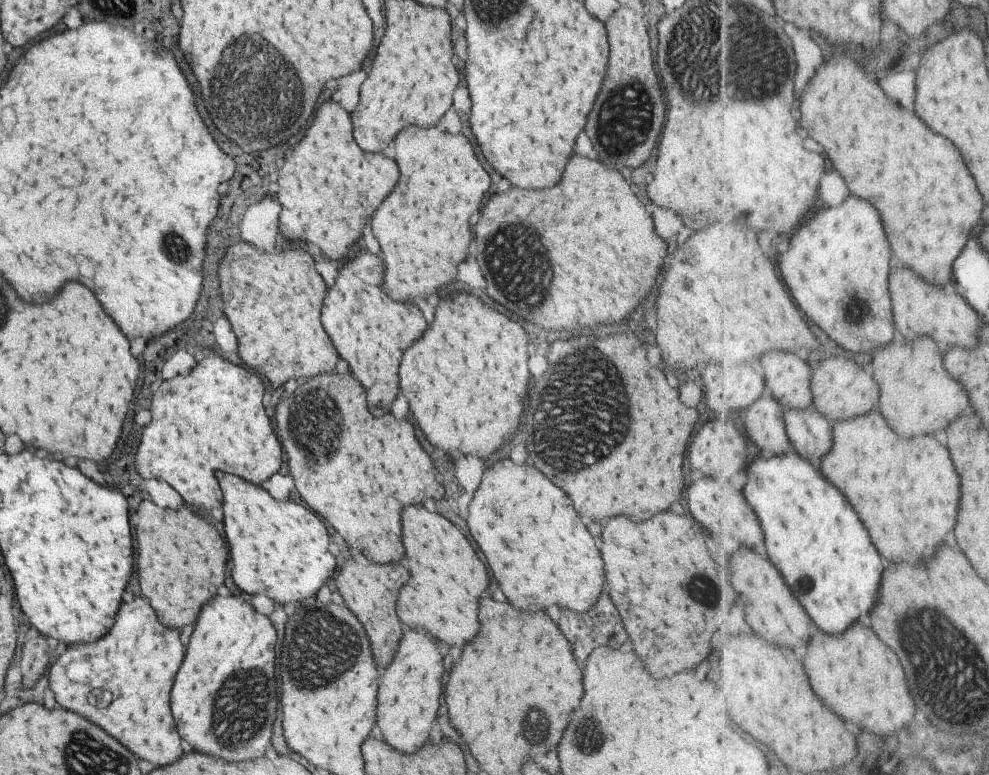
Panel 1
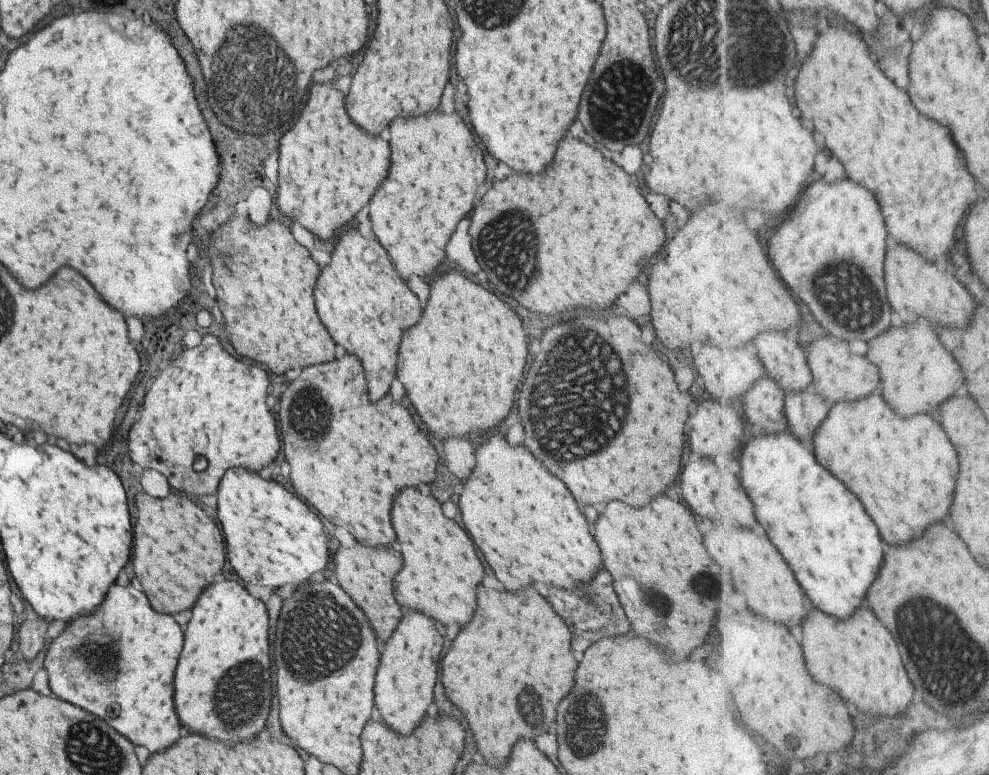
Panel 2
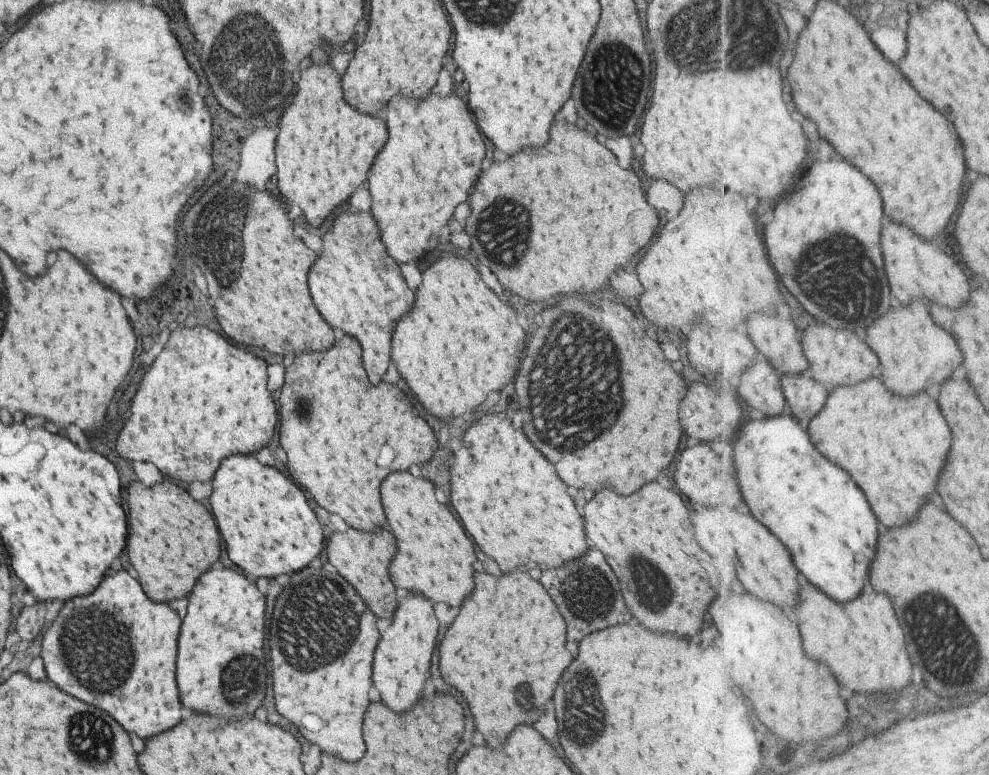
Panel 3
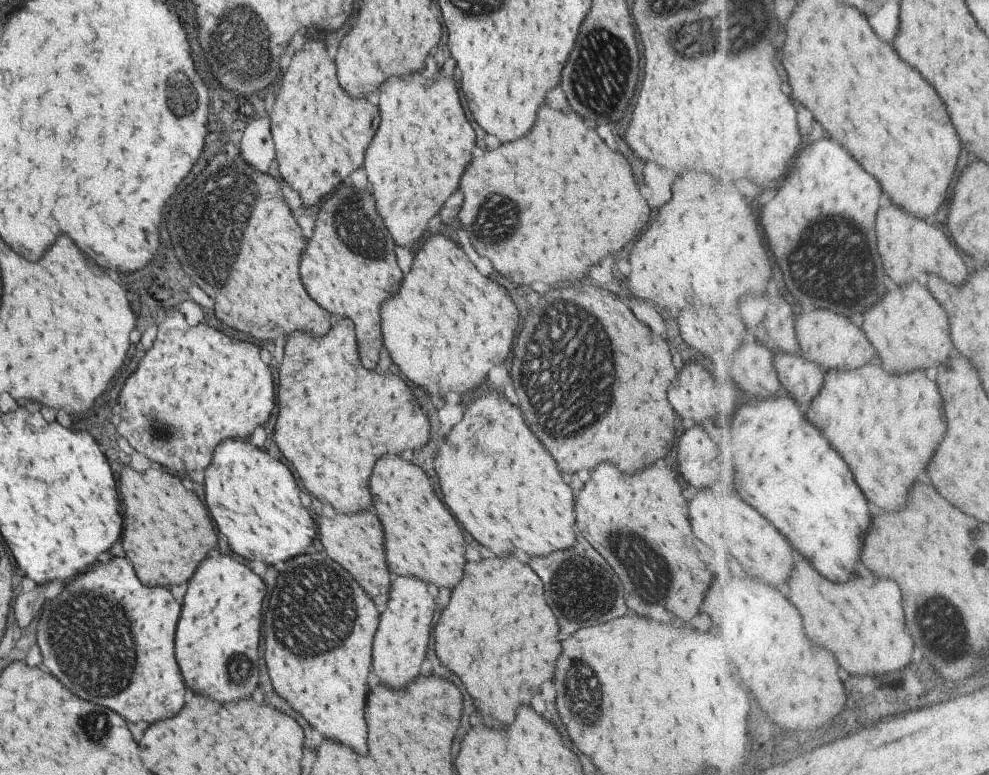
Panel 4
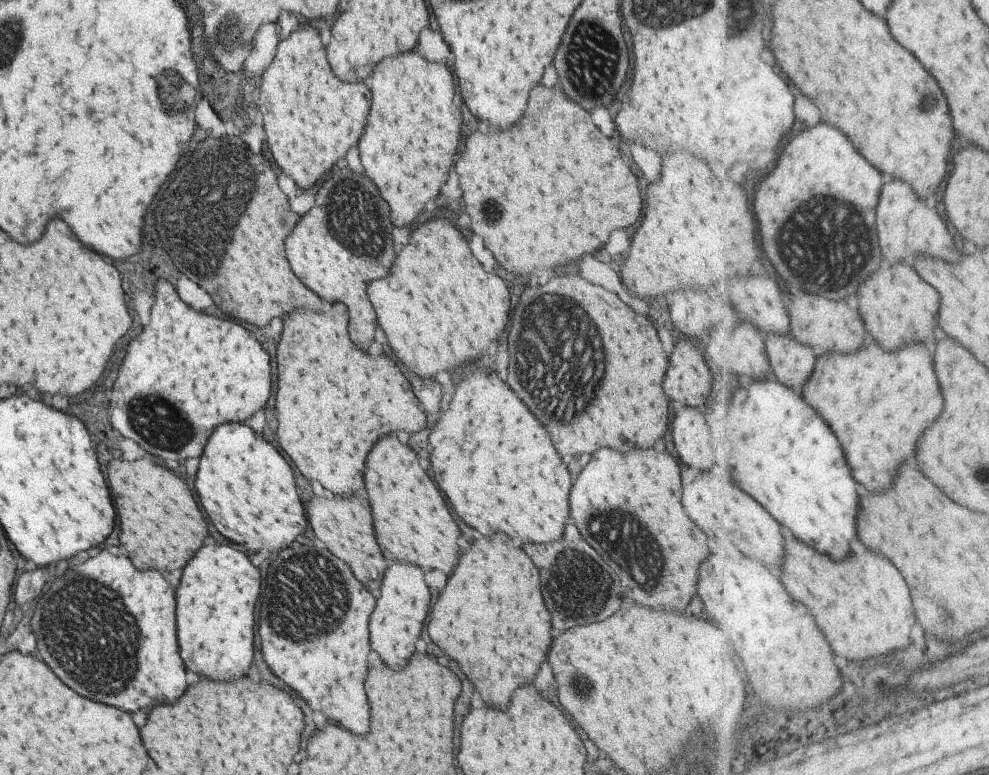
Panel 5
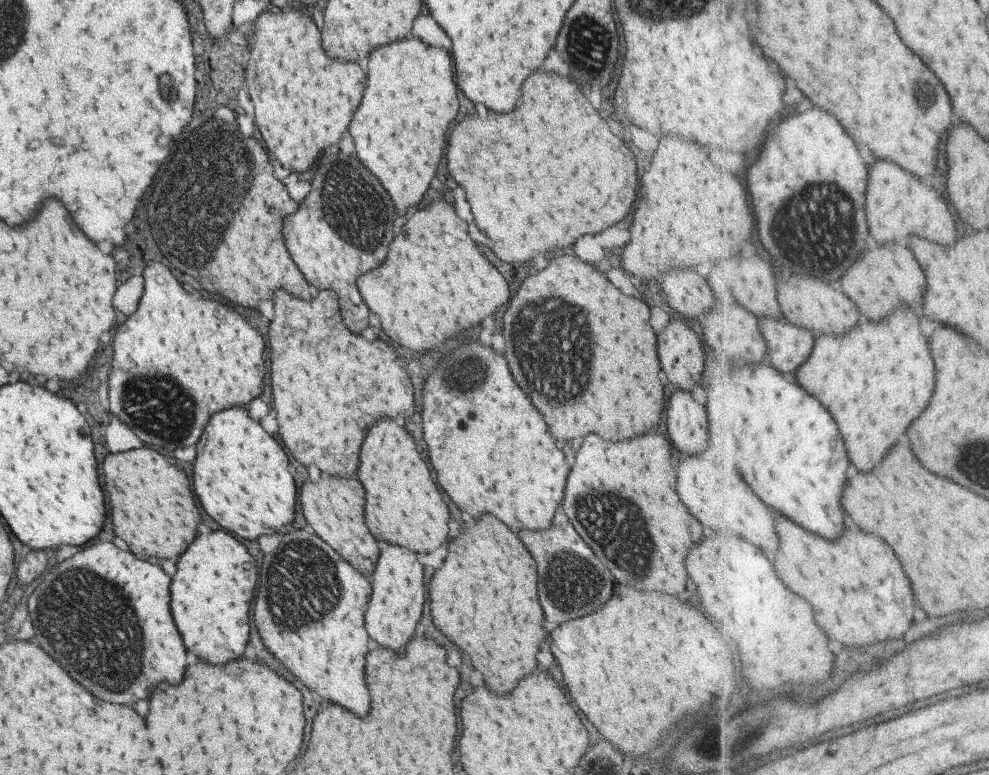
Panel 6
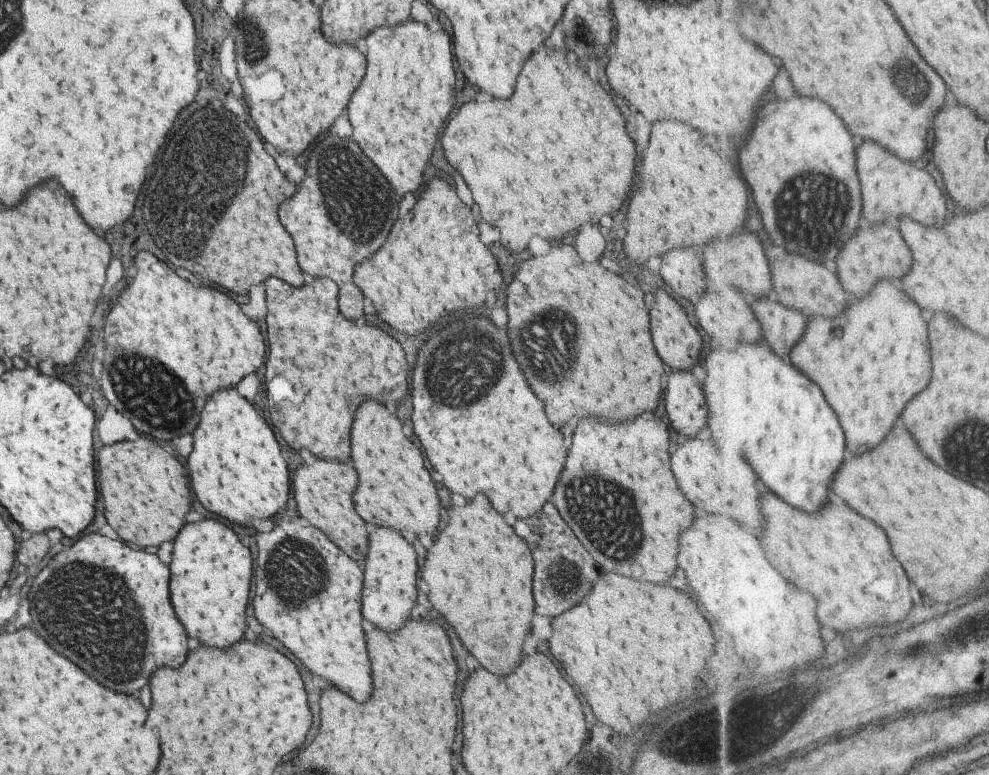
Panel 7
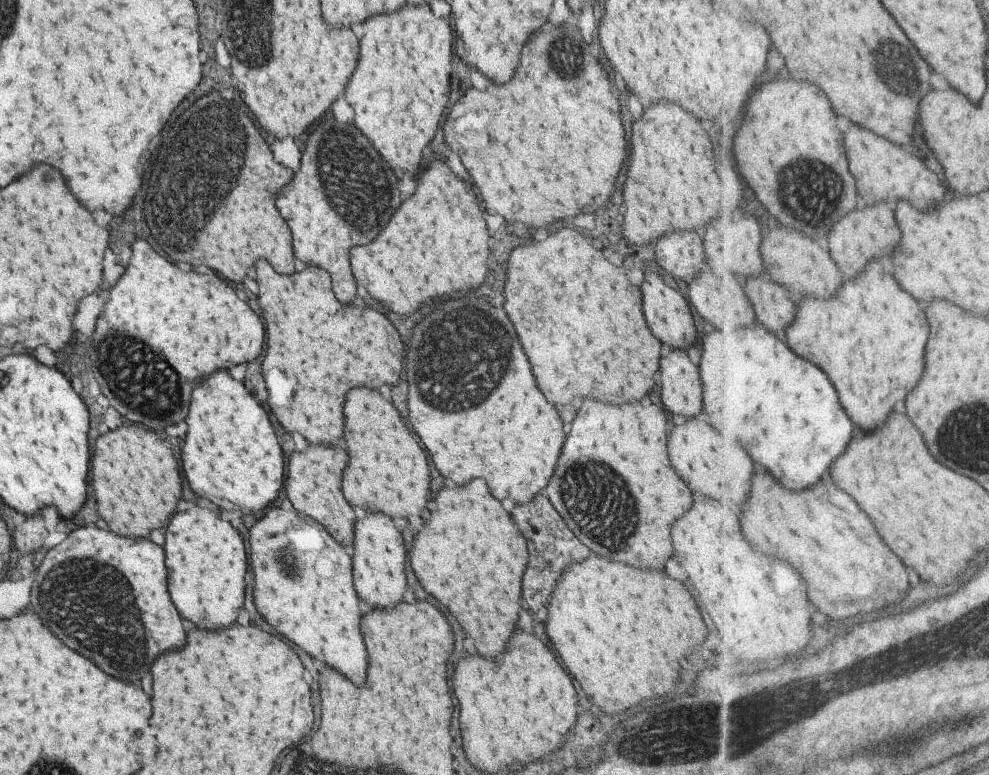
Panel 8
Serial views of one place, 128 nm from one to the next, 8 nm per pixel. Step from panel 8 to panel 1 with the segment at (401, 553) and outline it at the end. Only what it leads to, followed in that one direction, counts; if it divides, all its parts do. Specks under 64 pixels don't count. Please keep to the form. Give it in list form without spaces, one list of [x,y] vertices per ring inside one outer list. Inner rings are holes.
[[[405,630],[391,664],[383,670],[377,688],[377,714],[375,722],[383,740],[399,752],[415,752],[429,736],[431,722],[437,712],[441,692],[441,654],[439,644],[417,630]]]

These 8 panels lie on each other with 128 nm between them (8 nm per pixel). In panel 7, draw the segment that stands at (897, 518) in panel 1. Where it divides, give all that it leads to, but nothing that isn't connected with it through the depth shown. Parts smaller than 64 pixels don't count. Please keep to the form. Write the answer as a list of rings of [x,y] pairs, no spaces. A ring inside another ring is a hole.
[[[881,280],[871,290],[869,298],[853,302],[849,310],[845,310],[841,316],[815,316],[808,320],[801,342],[793,348],[788,358],[805,376],[823,384],[827,400],[835,404],[835,410],[839,412],[839,416],[843,416],[843,424],[847,424],[847,442],[855,454],[863,454],[879,446],[891,432],[895,420],[901,416],[909,400],[925,390],[933,376],[927,320],[923,318],[919,304],[913,302],[889,280]]]

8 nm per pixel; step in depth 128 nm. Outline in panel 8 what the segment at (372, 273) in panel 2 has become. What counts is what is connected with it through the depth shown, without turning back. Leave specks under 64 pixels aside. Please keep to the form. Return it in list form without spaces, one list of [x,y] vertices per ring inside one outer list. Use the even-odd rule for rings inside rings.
[[[329,112],[305,140],[301,164],[277,193],[275,206],[291,232],[295,258],[325,270],[331,276],[335,298],[349,304],[355,296],[355,284],[347,262],[347,250],[351,244],[367,244],[375,232],[383,228],[383,220],[389,218],[387,204],[391,204],[393,212],[399,200],[397,178],[389,164],[355,126],[337,122]]]

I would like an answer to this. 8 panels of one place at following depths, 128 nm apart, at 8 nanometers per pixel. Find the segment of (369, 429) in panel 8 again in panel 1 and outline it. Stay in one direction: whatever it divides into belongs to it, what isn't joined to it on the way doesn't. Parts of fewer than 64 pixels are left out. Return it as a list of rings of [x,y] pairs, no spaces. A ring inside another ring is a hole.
[[[419,504],[401,510],[401,538],[409,578],[397,594],[401,624],[423,628],[447,646],[461,648],[477,632],[477,600],[487,588],[487,572],[467,538],[443,516],[427,512]]]

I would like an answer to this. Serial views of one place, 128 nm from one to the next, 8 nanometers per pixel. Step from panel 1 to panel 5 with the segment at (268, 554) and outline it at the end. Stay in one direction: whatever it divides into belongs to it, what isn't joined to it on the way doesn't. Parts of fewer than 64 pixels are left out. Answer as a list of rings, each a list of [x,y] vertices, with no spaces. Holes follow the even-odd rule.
[[[219,424],[199,458],[195,492],[203,512],[215,530],[227,540],[241,544],[247,552],[281,550],[305,530],[307,518],[293,486],[291,468],[285,458],[245,424]]]

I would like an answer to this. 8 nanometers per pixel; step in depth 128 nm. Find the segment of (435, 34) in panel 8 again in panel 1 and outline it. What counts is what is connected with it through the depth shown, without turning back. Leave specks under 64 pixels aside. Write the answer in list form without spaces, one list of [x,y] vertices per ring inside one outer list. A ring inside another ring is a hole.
[[[405,126],[393,140],[395,162],[399,168],[399,180],[391,194],[381,202],[371,216],[371,230],[381,246],[381,258],[385,264],[383,292],[391,300],[407,302],[415,298],[425,298],[439,286],[453,282],[455,266],[467,254],[469,242],[469,216],[477,212],[481,198],[489,188],[489,176],[479,164],[473,146],[461,134],[439,132],[437,128],[417,128]]]

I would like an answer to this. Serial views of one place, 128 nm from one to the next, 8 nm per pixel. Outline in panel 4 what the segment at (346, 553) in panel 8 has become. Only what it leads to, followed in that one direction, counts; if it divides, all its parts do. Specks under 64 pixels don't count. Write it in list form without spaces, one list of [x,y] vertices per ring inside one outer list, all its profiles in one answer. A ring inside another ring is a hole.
[[[324,550],[307,552],[287,560],[285,570],[279,572],[275,578],[275,586],[267,600],[267,606],[263,602],[263,636],[265,636],[263,652],[265,652],[265,668],[271,678],[273,690],[283,700],[287,700],[287,704],[295,712],[299,712],[313,728],[317,728],[321,736],[347,744],[357,754],[363,754],[367,750],[365,720],[363,720],[363,706],[367,694],[365,678],[369,672],[371,638],[377,626],[377,616],[379,614],[371,598],[355,584],[355,580],[343,568],[333,560],[329,560]],[[321,598],[327,600],[327,610],[313,610],[317,606],[321,608]]]

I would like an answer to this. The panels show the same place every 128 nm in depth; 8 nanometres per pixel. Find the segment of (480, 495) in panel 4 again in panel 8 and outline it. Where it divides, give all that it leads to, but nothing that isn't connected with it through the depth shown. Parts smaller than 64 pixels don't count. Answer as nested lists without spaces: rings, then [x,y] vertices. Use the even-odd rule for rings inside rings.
[[[475,294],[433,306],[409,336],[405,382],[409,390],[407,420],[441,476],[451,478],[455,484],[483,478],[497,500],[511,498],[515,504],[529,502],[547,484],[563,444],[561,420],[557,410],[537,390],[531,366],[501,308],[491,306],[483,296]]]

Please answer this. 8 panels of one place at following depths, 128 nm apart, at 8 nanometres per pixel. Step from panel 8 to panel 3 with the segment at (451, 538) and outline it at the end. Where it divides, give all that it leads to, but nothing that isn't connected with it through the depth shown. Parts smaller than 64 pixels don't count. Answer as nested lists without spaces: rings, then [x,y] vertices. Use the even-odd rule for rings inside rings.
[[[519,570],[501,574],[493,582],[491,580],[493,578],[489,578],[489,582],[487,578],[481,580],[481,574],[473,572],[473,590],[463,600],[463,606],[459,606],[457,618],[451,622],[451,626],[445,630],[439,642],[439,672],[449,686],[461,692],[469,710],[471,708],[481,710],[485,706],[483,708],[485,716],[481,716],[485,724],[479,726],[485,726],[481,730],[487,730],[481,732],[485,744],[489,748],[495,748],[501,744],[503,738],[507,738],[513,726],[517,726],[519,722],[533,724],[537,720],[537,716],[541,714],[537,710],[543,710],[545,698],[551,696],[559,680],[559,674],[571,662],[571,654],[565,650],[565,624],[559,612],[555,610],[551,598],[547,596],[545,588],[539,582],[531,580],[527,572],[519,572]],[[523,686],[525,686],[525,698],[529,702],[529,714],[533,718],[527,718],[527,702],[523,702]]]

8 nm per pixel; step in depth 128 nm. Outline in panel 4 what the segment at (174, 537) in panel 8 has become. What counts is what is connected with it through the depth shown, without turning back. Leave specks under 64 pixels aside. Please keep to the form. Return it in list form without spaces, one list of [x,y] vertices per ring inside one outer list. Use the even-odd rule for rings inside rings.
[[[213,554],[199,562],[197,570],[187,582],[187,590],[181,600],[181,614],[175,629],[175,662],[181,670],[185,686],[193,692],[201,692],[219,702],[233,702],[247,698],[257,686],[257,644],[259,644],[259,618],[265,586],[245,564],[229,556]]]

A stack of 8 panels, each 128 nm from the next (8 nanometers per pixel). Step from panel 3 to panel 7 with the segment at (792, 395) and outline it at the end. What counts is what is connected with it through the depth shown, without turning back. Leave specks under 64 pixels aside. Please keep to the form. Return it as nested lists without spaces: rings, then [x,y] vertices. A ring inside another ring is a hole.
[[[774,296],[749,300],[755,316],[762,324],[764,340],[781,358],[788,358],[793,348],[801,342],[808,320],[793,308],[787,308]]]

